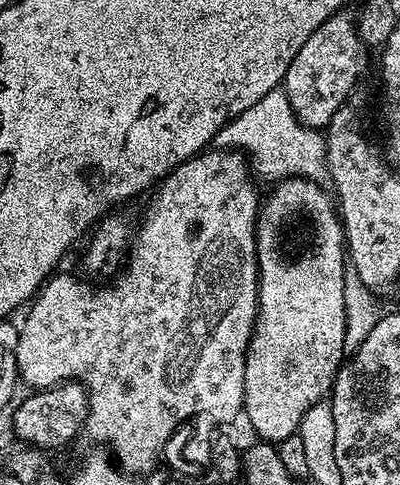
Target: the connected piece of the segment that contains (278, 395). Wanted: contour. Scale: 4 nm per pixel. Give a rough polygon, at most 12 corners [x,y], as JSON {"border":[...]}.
{"border":[[322,186],[257,216],[245,408],[301,428],[346,356],[347,253]]}

